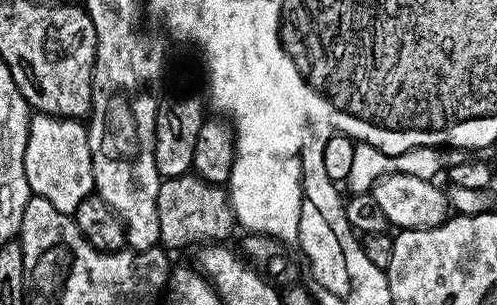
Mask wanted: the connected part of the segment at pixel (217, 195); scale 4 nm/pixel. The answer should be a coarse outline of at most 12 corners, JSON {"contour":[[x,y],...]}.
{"contour":[[161,181],[161,247],[224,244],[238,230],[224,186]]}

